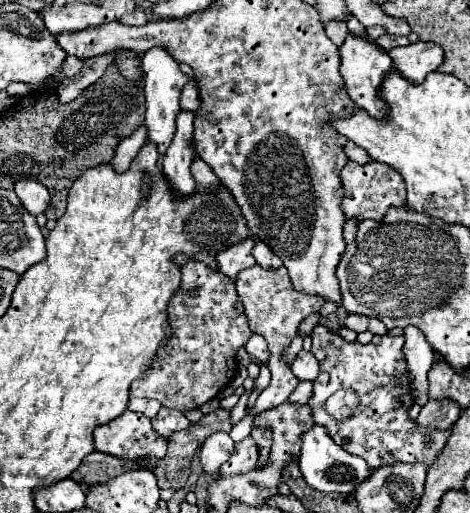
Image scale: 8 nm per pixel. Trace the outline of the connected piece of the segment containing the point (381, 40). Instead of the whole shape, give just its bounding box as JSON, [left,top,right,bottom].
[376,35,410,51]

